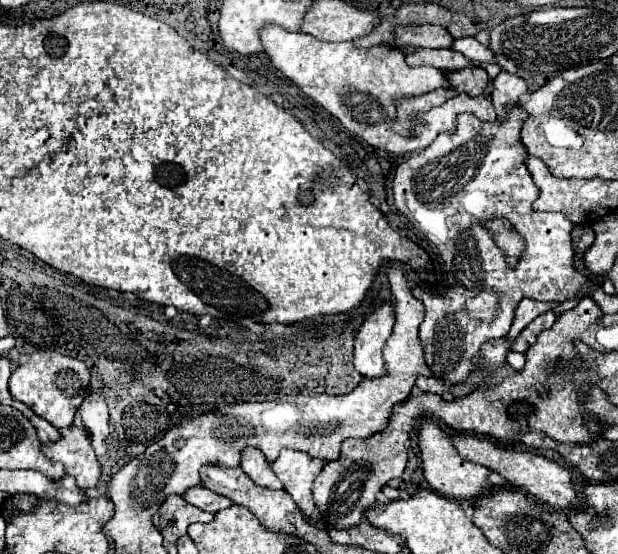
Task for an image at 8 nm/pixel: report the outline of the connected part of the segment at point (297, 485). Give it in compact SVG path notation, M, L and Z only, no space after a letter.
M294 450L280 452L276 462L272 462L272 470L284 484L284 490L294 498L298 510L310 520L320 520L320 514L312 502L312 482L324 464L324 460L310 458L308 454Z

